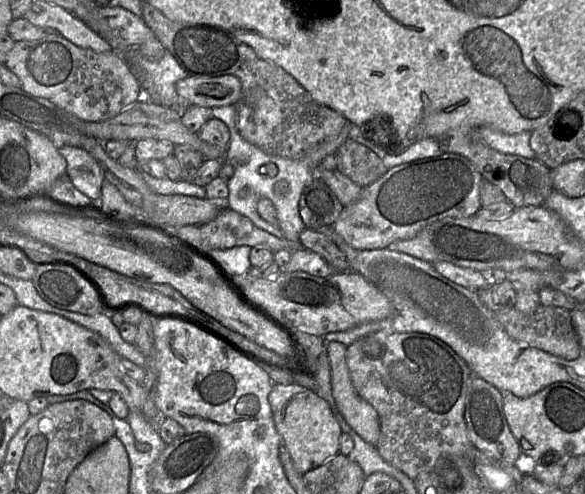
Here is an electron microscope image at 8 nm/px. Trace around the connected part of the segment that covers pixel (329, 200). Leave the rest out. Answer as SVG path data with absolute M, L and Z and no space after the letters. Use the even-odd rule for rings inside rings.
M316 172L315 177L311 181L311 183L308 184L301 192L298 206L299 206L299 214L303 223L305 224L305 228L309 229L326 225L333 225L343 210L343 205L340 203L336 195L328 187L328 185L321 179L316 178Z

